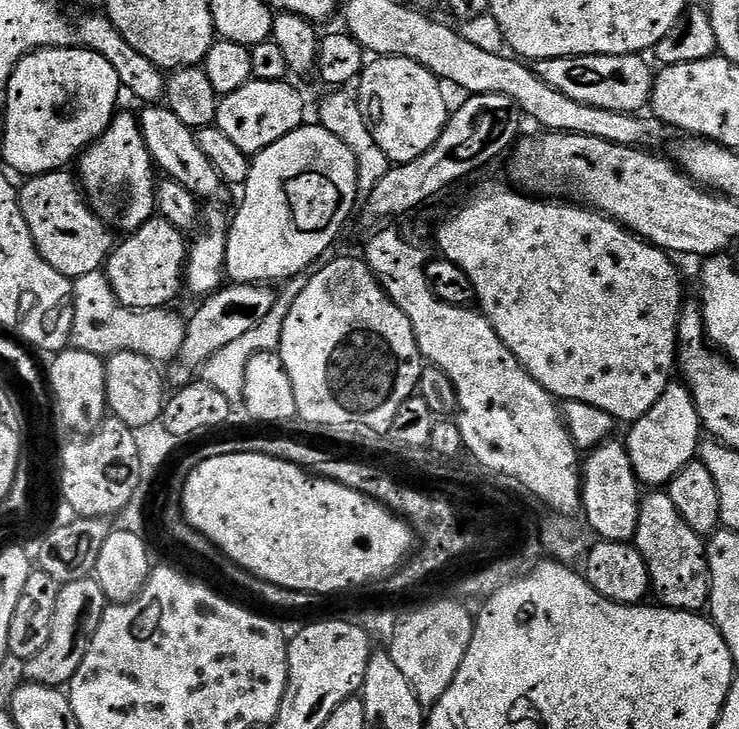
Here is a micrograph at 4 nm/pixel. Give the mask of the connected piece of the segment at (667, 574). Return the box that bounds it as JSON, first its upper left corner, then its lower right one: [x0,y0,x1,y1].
[634,490,708,612]

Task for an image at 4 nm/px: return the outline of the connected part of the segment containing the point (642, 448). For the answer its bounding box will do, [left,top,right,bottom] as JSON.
[626,383,702,486]

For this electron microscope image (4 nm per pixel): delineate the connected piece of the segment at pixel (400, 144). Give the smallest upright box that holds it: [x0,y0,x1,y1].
[358,56,450,164]

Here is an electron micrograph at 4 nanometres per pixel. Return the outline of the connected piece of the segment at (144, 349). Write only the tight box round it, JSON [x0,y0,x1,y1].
[72,271,186,362]

